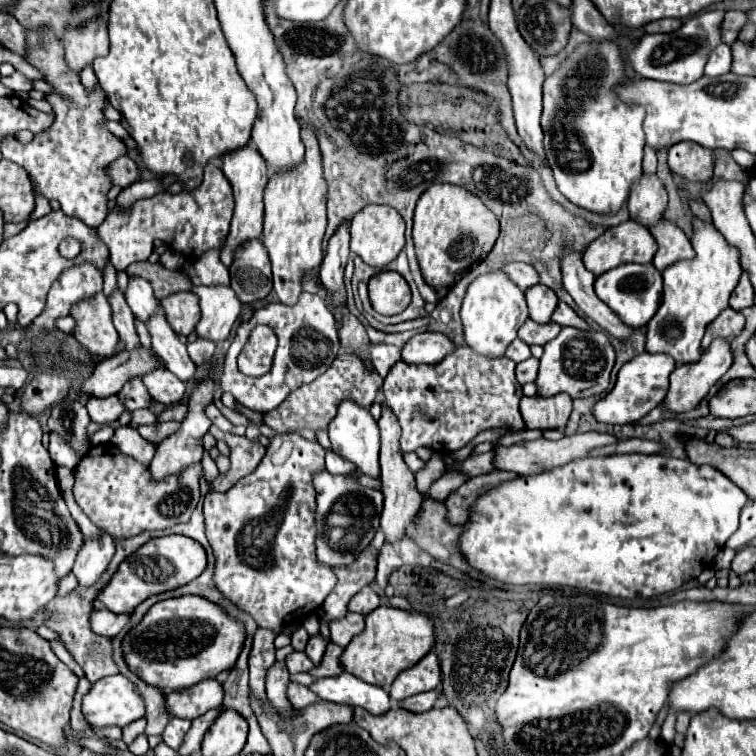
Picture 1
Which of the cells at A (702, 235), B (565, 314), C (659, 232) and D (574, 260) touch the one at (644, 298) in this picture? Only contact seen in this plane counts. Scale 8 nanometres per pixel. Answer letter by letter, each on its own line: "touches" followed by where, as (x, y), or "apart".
A: touches (661, 298)
B: apart
C: touches (656, 267)
D: touches (610, 307)

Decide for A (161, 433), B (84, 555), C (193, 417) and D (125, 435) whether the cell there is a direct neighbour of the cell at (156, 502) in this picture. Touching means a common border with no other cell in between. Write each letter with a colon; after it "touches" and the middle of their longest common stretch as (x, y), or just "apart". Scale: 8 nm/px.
A: apart
B: touches (110, 535)
C: touches (172, 474)
D: touches (128, 454)

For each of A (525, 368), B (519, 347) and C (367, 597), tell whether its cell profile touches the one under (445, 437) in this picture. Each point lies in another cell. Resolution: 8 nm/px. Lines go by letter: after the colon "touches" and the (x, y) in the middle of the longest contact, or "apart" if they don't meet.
A: touches (515, 376)
B: touches (509, 359)
C: apart

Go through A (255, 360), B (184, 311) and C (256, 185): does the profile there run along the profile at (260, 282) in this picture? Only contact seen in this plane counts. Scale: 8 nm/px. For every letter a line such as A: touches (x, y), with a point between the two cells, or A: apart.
A: apart
B: apart
C: touches (239, 247)

